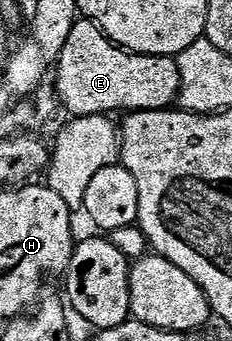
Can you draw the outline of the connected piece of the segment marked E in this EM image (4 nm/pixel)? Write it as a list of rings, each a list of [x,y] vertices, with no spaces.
[[[78,19],[75,27],[71,27],[71,35],[67,35],[67,43],[63,43],[63,51],[61,58],[57,61],[55,66],[55,77],[57,73],[57,97],[70,109],[70,114],[73,117],[86,117],[87,115],[95,115],[96,113],[102,115],[117,115],[120,109],[124,111],[136,111],[139,109],[168,109],[181,96],[181,76],[179,75],[179,67],[176,60],[171,57],[152,57],[151,55],[143,55],[142,53],[130,53],[129,50],[121,48],[115,42],[110,41],[105,36],[105,32],[99,28],[94,21],[88,19]]]

